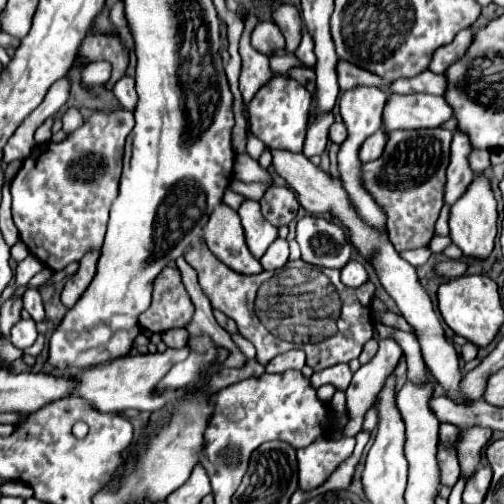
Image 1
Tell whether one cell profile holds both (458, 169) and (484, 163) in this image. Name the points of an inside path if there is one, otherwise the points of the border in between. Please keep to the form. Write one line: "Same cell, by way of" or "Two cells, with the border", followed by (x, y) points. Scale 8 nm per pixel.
Two cells, with the border (473, 148), (472, 152), (468, 155), (468, 163), (469, 168), (472, 169), (472, 171), (475, 174)

